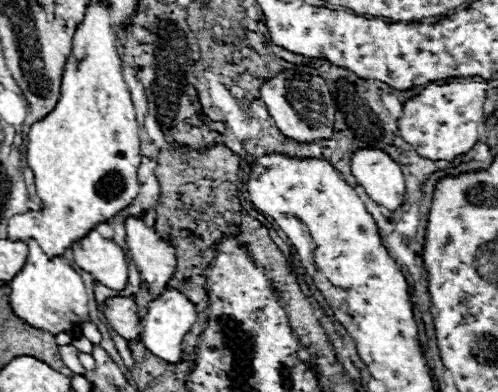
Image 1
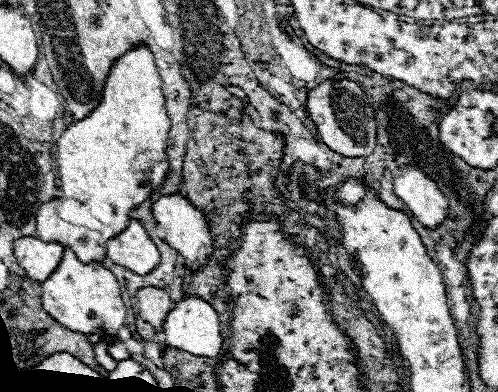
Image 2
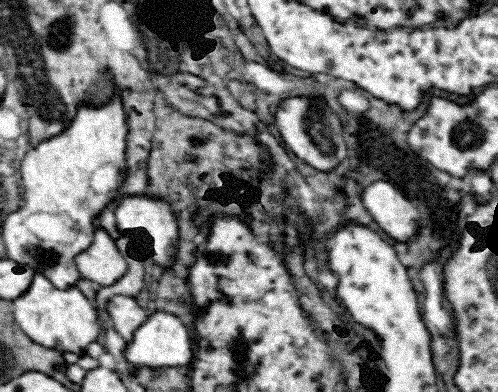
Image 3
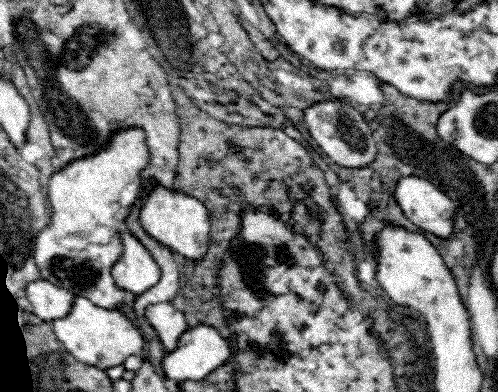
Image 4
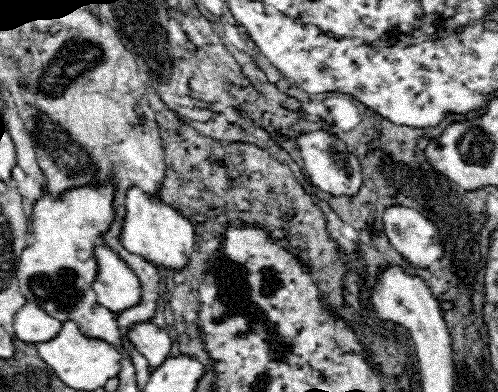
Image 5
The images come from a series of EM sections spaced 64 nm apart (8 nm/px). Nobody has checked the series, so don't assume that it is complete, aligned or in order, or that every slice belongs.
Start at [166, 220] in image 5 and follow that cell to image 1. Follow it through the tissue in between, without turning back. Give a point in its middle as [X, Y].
[158, 259]

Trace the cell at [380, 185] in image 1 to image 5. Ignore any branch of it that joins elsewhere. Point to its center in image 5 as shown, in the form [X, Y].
[415, 239]

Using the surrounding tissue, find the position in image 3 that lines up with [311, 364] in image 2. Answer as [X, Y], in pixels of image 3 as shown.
[282, 371]

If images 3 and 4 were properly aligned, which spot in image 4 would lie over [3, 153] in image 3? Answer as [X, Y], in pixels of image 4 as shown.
[29, 170]

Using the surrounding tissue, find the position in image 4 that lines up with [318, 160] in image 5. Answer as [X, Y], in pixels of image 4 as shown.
[335, 140]

